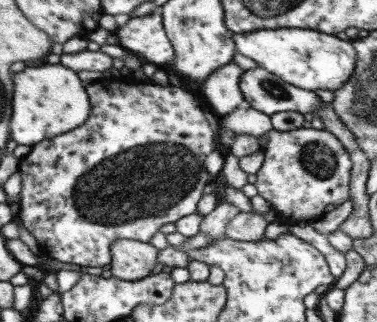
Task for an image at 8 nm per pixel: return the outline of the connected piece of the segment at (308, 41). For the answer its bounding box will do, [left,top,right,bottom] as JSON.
[233,29,357,91]

